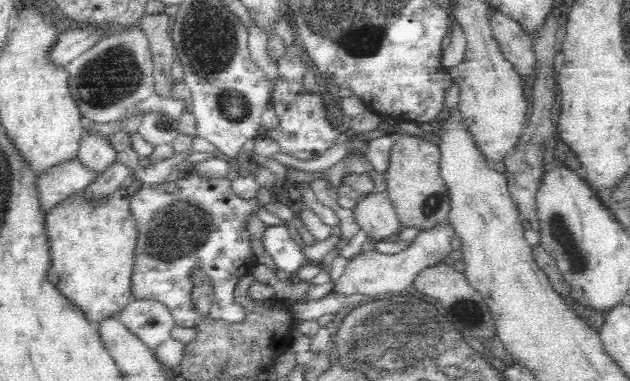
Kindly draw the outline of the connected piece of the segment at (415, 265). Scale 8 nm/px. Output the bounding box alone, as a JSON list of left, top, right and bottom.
[333,218,456,298]

